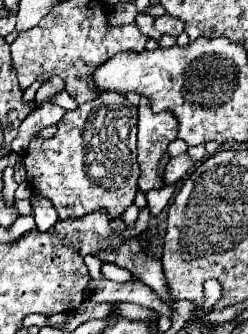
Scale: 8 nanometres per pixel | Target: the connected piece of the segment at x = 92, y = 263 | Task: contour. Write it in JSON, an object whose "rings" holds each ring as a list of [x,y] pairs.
{"rings":[[[86,255],[84,261],[86,261],[88,269],[90,269],[90,277],[92,277],[92,279],[98,279],[98,281],[104,279],[104,275],[102,275],[102,261],[100,261],[98,257],[94,257],[94,255]]]}

